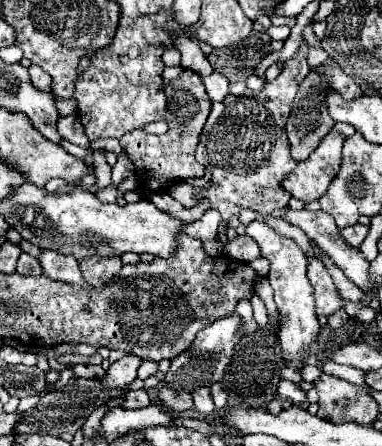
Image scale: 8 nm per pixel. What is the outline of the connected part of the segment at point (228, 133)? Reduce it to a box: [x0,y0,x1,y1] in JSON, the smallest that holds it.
[196,43,310,221]

